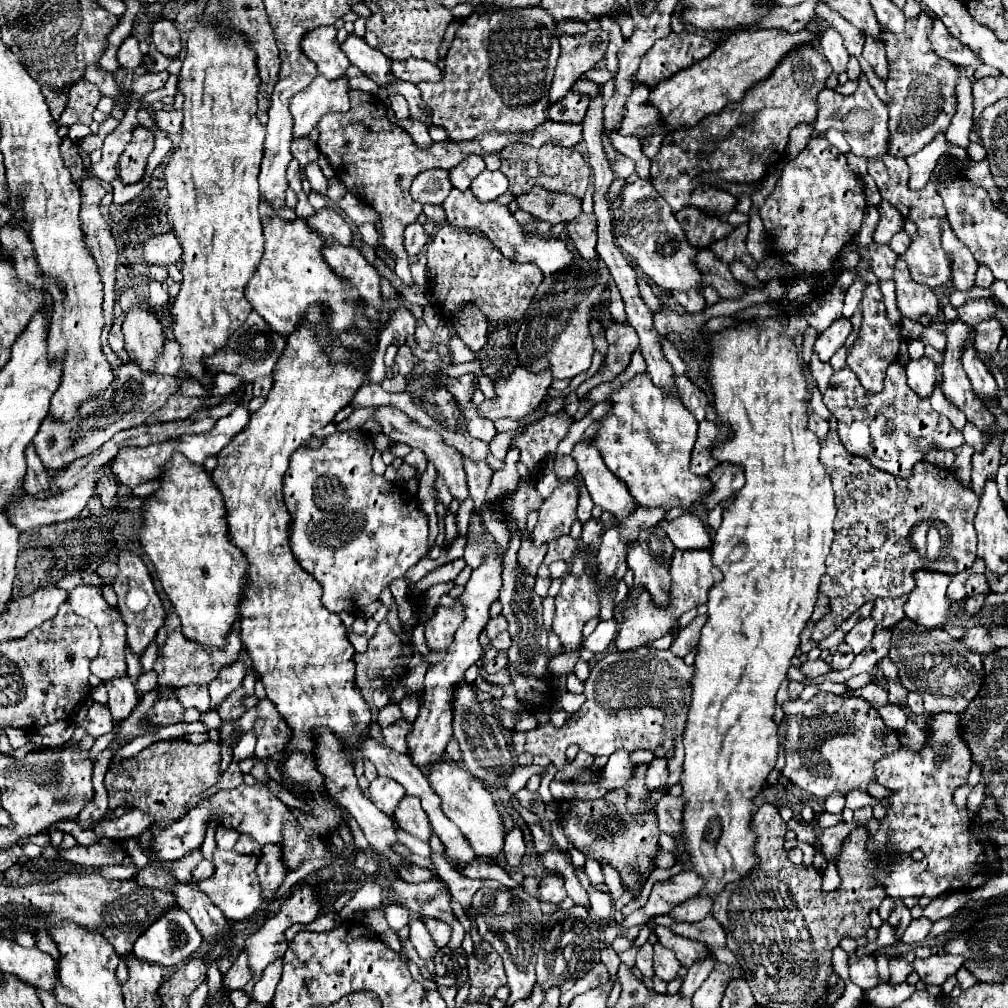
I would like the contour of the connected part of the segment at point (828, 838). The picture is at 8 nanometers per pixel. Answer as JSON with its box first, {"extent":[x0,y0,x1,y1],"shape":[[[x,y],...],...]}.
{"extent":[820,821,858,859],"shape":[[[852,821],[852,823],[838,823],[838,825],[828,827],[828,829],[822,831],[820,845],[822,845],[822,853],[824,853],[826,859],[832,859],[832,855],[838,857],[838,853],[840,853],[840,841],[844,837],[848,837],[848,833],[852,829],[856,829],[856,825],[858,825],[856,821]]]}

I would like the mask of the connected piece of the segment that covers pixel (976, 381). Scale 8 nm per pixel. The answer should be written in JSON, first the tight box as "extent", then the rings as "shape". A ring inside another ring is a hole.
{"extent":[964,327,998,401],"shape":[[[970,327],[970,335],[968,335],[968,347],[964,351],[964,371],[968,375],[968,379],[972,381],[972,389],[974,389],[974,395],[980,397],[988,397],[988,399],[994,399],[998,401],[998,385],[996,385],[996,379],[994,375],[986,369],[986,365],[982,363],[982,359],[976,355],[976,349],[972,347],[972,327]]]}

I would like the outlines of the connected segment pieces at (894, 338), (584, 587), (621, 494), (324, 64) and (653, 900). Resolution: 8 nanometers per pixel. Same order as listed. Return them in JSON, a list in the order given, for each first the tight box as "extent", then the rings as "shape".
[{"extent":[846,273,902,393],"shape":[[[862,273],[862,277],[870,283],[864,297],[862,297],[862,303],[860,303],[860,309],[862,309],[862,329],[860,329],[860,337],[856,339],[856,343],[852,345],[852,349],[848,351],[848,357],[846,357],[846,365],[856,373],[856,377],[860,379],[862,387],[876,393],[884,387],[884,375],[886,375],[886,369],[892,361],[896,361],[896,353],[898,353],[898,343],[902,339],[900,335],[900,329],[898,325],[892,325],[888,319],[886,319],[886,307],[884,307],[884,301],[882,301],[882,293],[878,289],[878,277],[874,273]]]},{"extent":[552,569,598,653],"shape":[[[590,569],[582,577],[566,575],[556,595],[556,615],[552,621],[552,631],[562,641],[566,653],[582,645],[582,627],[592,617],[598,617],[596,577],[592,577]]]},{"extent":[572,439,638,521],"shape":[[[592,439],[580,441],[574,447],[572,457],[578,465],[578,473],[584,477],[584,485],[594,505],[612,513],[616,521],[624,521],[634,515],[638,503],[632,499],[632,495],[628,495],[626,483],[616,479],[616,475],[608,471],[600,453],[596,451],[596,447],[592,447]]]},{"extent":[302,27,350,79],"shape":[[[316,27],[302,39],[302,51],[316,63],[318,73],[326,79],[338,79],[350,67],[346,53],[336,41],[336,27]]]},{"extent":[642,869,704,917],"shape":[[[692,869],[680,871],[678,875],[666,879],[666,881],[654,883],[648,903],[642,909],[648,917],[668,915],[668,911],[672,911],[678,903],[694,897],[702,885],[704,885],[704,881],[698,879],[696,871],[692,871]]]}]

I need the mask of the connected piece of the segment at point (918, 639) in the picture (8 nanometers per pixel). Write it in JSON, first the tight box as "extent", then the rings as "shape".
{"extent":[888,619,982,713],"shape":[[[908,619],[898,621],[890,627],[890,653],[888,657],[896,663],[898,675],[906,689],[918,691],[924,699],[928,713],[954,711],[960,713],[968,707],[982,683],[982,657],[964,649],[954,641],[944,627],[930,629]]]}

